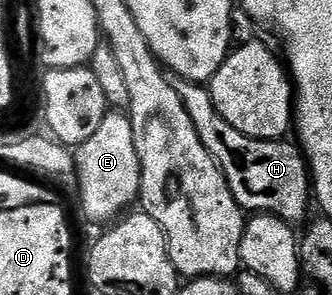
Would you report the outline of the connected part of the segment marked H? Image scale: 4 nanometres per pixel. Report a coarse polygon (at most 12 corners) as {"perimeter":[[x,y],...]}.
{"perimeter":[[207,84],[178,99],[241,209],[309,220],[299,144],[254,139],[218,115]]}

